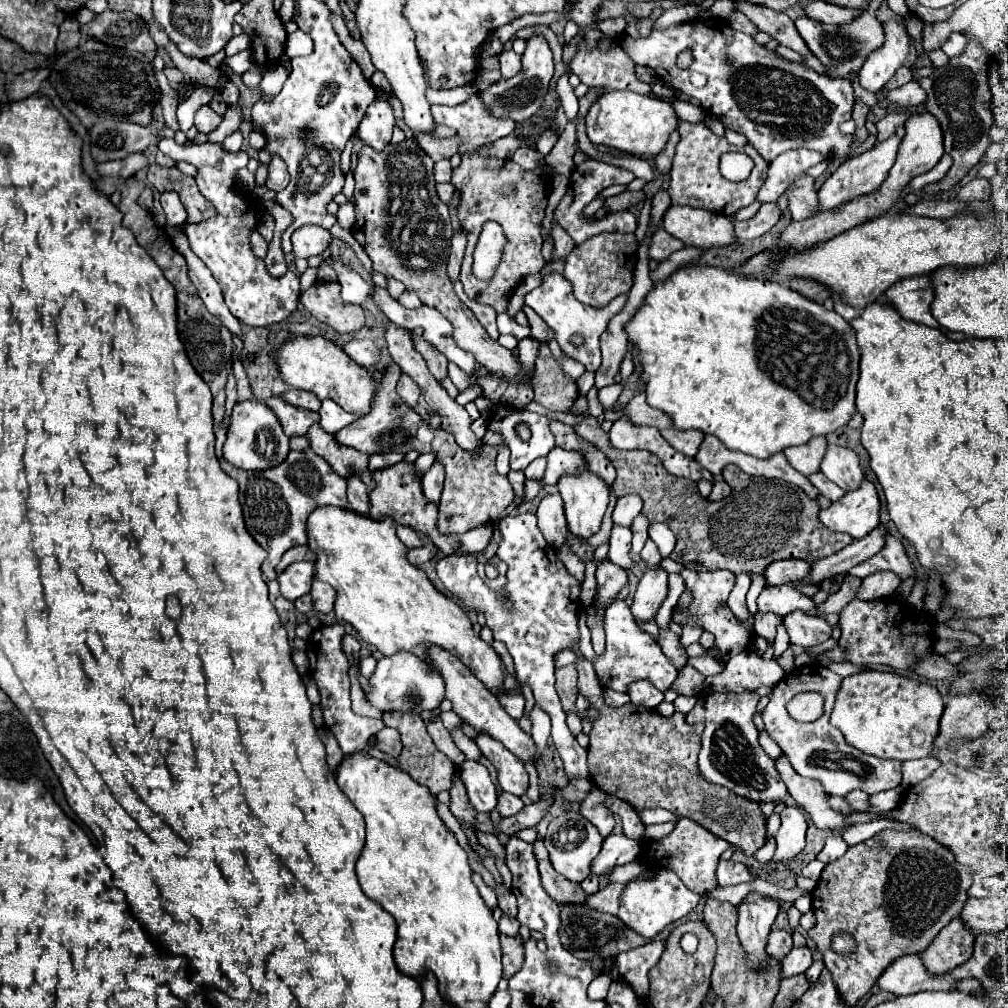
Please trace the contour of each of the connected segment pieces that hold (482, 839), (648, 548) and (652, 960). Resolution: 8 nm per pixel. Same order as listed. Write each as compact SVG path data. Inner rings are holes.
M477 829L475 835L477 835L477 841L479 841L483 847L487 847L489 851L493 851L499 859L505 859L505 849L503 849L503 845L499 843L497 835L493 835L493 833L483 833L481 829Z
M648 539L645 547L641 549L641 559L643 559L645 563L649 563L649 565L660 564L661 555L659 555L659 549L657 549L657 545L655 545L651 539Z
M651 941L643 947L617 955L617 967L619 967L621 979L627 981L633 987L633 991L637 993L637 997L641 997L641 999L645 999L649 993L647 973L651 967L657 965L663 949L665 949L663 941Z

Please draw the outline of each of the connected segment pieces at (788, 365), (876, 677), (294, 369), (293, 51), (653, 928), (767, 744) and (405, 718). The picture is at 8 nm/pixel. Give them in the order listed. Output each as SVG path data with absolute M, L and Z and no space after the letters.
M683 267L677 269L663 283L653 285L649 295L645 297L643 307L635 313L635 317L625 327L629 341L639 349L641 365L647 375L647 403L655 409L665 411L677 429L699 429L709 435L717 435L729 449L741 451L759 459L767 459L775 453L781 453L793 445L805 445L811 437L827 435L847 425L855 413L855 385L859 379L859 347L853 335L851 325L837 315L835 311L827 311L823 305L803 297L801 293L783 287L775 281L749 279L735 273L727 273L717 267Z
M863 671L843 679L831 713L831 725L843 733L851 747L879 759L897 759L903 763L933 753L941 713L943 699L935 687L897 673Z
M293 337L293 341L289 339L285 345L281 345L275 351L275 359L279 365L281 377L289 387L311 391L319 399L333 399L337 405L341 405L345 411L357 417L369 413L377 383L365 367L349 359L347 353L339 349L335 343L323 337Z
M295 31L291 35L287 35L287 51L285 55L289 59L299 57L299 55L311 55L313 53L313 41L307 33L303 31Z
M657 869L655 877L649 881L627 883L627 889L621 895L621 907L619 907L617 917L637 935L645 939L653 939L663 927L685 917L689 911L693 911L699 899L701 895L691 893L675 873L671 873L669 869Z
M761 731L761 737L759 737L759 741L761 741L761 747L767 751L767 755L769 757L773 757L773 759L777 759L777 757L781 757L781 749L779 749L779 745L765 733L765 731Z
M385 713L383 715L383 723L387 727L393 727L399 731L401 735L401 743L403 743L403 751L397 757L397 769L407 771L419 785L425 785L431 795L437 795L441 791L449 791L451 783L453 783L453 773L455 773L455 765L447 759L447 755L443 755L431 741L425 723L421 721L419 715L413 713Z

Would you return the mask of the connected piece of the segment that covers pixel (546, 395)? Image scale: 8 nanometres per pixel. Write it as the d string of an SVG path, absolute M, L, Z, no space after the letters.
M543 343L539 347L531 385L535 391L535 401L541 403L549 411L567 413L579 397L575 381L571 377L563 375L557 361L551 357L547 343Z

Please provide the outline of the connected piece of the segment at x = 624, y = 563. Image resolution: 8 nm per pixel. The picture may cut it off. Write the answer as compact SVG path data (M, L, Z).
M613 525L611 529L611 539L609 539L609 559L625 569L629 569L633 565L633 561L629 559L629 549L631 549L631 531L629 527L621 527L621 525Z

